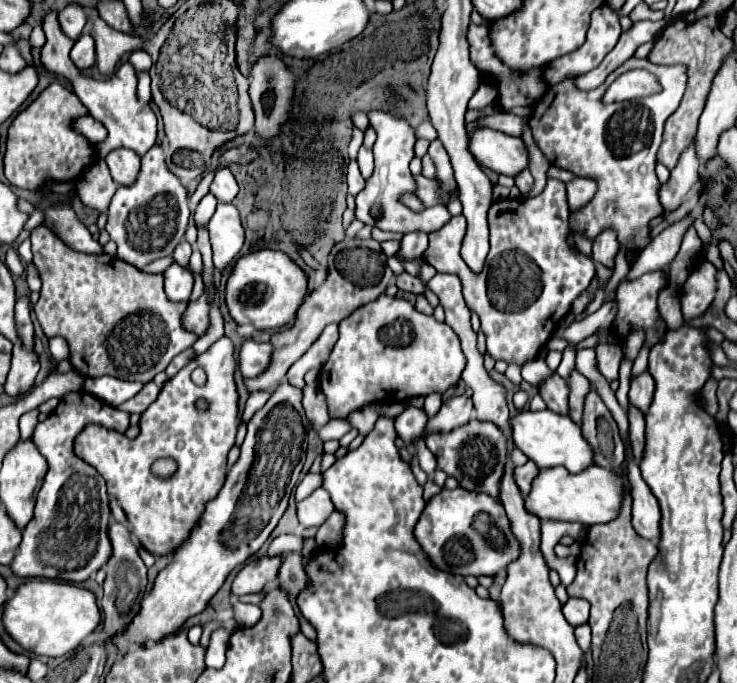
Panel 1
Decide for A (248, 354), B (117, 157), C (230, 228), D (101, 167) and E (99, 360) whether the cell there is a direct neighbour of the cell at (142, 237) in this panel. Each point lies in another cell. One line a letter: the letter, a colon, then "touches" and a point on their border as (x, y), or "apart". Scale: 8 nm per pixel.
A: apart
B: touches (136, 177)
C: apart
D: touches (111, 200)
E: touches (127, 262)

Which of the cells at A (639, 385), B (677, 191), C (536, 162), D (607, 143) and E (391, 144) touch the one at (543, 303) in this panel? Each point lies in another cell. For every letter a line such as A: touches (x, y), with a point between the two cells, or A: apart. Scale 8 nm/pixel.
A: apart
B: apart
C: touches (540, 191)
D: touches (569, 222)
E: touches (441, 226)

